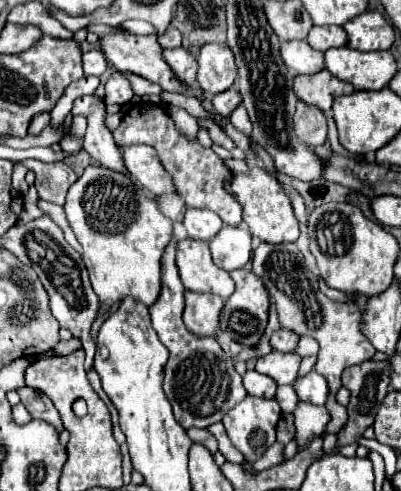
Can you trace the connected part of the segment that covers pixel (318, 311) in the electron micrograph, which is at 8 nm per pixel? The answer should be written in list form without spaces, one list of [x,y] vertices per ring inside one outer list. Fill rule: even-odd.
[[[260,243],[258,249],[254,249],[252,269],[264,281],[268,293],[276,299],[278,319],[280,319],[282,327],[286,327],[298,335],[310,335],[318,341],[320,357],[318,357],[318,363],[314,365],[314,371],[320,373],[328,381],[328,389],[330,389],[328,399],[326,399],[326,409],[332,419],[326,425],[326,433],[338,433],[348,419],[346,407],[338,405],[338,401],[336,401],[336,393],[342,387],[340,375],[346,367],[362,363],[376,353],[372,343],[360,331],[360,309],[354,303],[350,303],[350,305],[334,303],[318,289],[318,279],[306,267],[304,255],[300,253],[296,243],[282,243],[282,245]]]

